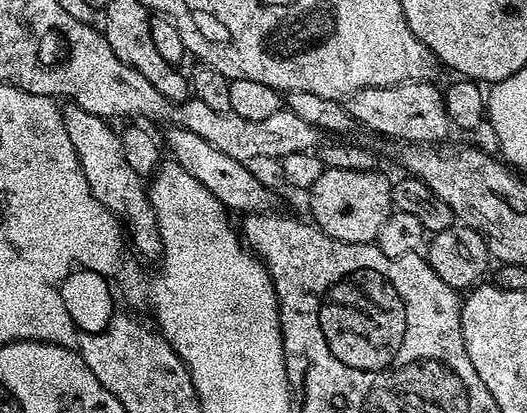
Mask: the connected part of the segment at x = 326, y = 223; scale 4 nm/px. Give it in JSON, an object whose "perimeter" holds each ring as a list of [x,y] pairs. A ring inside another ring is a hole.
{"perimeter":[[[325,168],[318,183],[314,183],[307,194],[308,205],[312,208],[311,220],[316,228],[326,235],[346,243],[367,245],[375,242],[382,223],[394,212],[392,207],[393,182],[387,181],[380,171],[348,171]]]}

